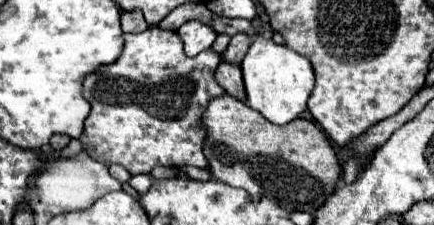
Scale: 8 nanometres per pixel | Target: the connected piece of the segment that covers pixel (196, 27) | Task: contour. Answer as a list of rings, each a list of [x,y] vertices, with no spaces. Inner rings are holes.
[[[189,20],[189,22],[185,22],[185,24],[177,30],[177,34],[181,36],[181,40],[183,40],[183,44],[185,44],[185,54],[187,54],[187,56],[197,56],[199,52],[207,50],[207,48],[213,44],[215,36],[217,36],[217,32],[213,32],[213,28],[205,26],[205,24],[199,22],[199,20]]]

